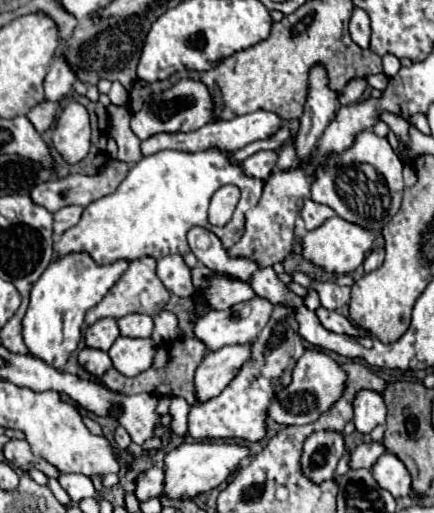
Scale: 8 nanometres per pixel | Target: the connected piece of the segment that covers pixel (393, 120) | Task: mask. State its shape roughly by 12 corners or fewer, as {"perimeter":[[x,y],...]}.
{"perimeter":[[380,112],[378,118],[400,140],[408,138],[408,122],[402,116]]}

